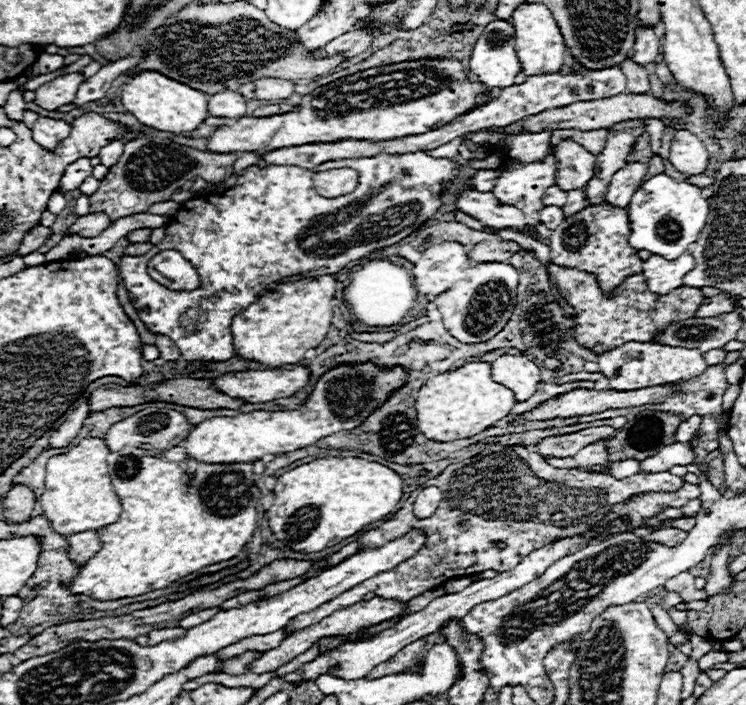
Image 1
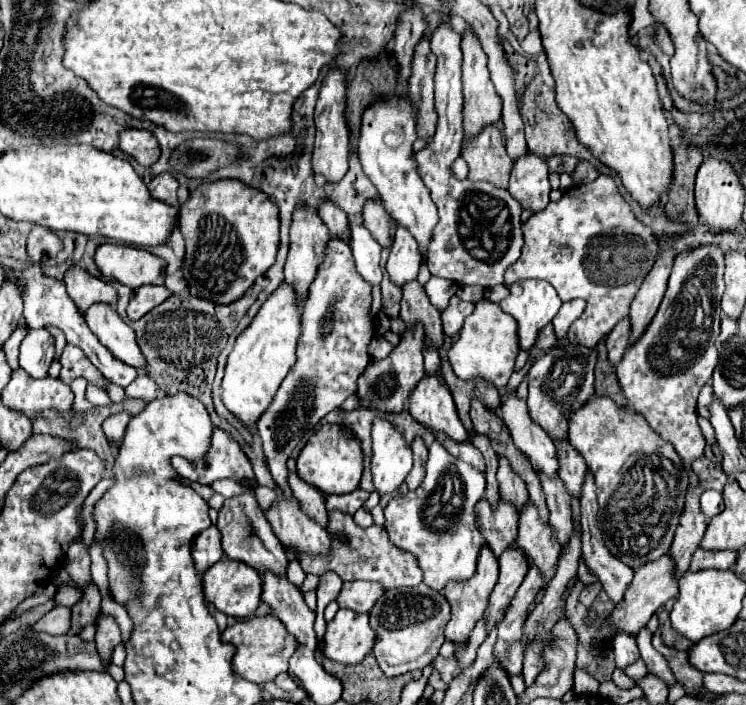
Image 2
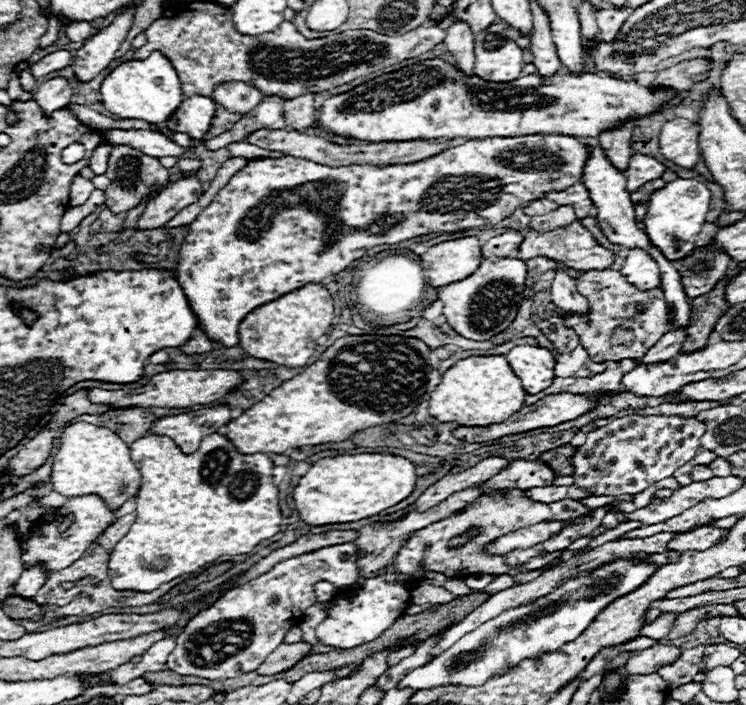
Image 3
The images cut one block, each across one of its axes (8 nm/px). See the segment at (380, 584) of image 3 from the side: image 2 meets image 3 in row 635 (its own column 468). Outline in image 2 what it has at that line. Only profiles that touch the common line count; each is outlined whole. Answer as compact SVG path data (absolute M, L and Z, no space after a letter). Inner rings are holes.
M482 298L476 302L474 314L464 320L462 332L458 340L448 350L448 362L454 374L468 382L468 380L484 380L498 390L506 386L508 378L514 372L514 360L518 356L518 338L516 338L516 320L506 314L498 304Z

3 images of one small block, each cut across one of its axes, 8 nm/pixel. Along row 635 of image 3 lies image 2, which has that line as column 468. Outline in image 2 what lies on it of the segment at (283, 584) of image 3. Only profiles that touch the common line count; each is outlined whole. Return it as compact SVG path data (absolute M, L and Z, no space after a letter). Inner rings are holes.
M444 24L436 28L430 44L432 44L432 52L438 58L436 74L434 74L434 106L438 114L438 124L432 144L414 154L420 176L432 194L440 218L434 228L434 238L428 246L428 268L432 276L448 278L460 286L492 288L504 282L506 268L520 258L522 208L508 194L508 190L494 188L488 182L456 180L452 176L450 166L460 156L460 142L462 142L460 34L456 34L448 24Z

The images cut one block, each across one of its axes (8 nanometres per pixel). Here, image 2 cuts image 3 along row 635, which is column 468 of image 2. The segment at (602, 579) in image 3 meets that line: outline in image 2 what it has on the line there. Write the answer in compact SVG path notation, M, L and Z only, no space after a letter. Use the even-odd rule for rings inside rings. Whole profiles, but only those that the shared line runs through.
M432 442L428 450L430 456L422 486L386 504L386 532L394 546L416 556L424 584L432 590L444 590L448 582L464 582L476 570L484 538L476 528L474 506L484 496L486 480L476 468L452 458L440 442Z

